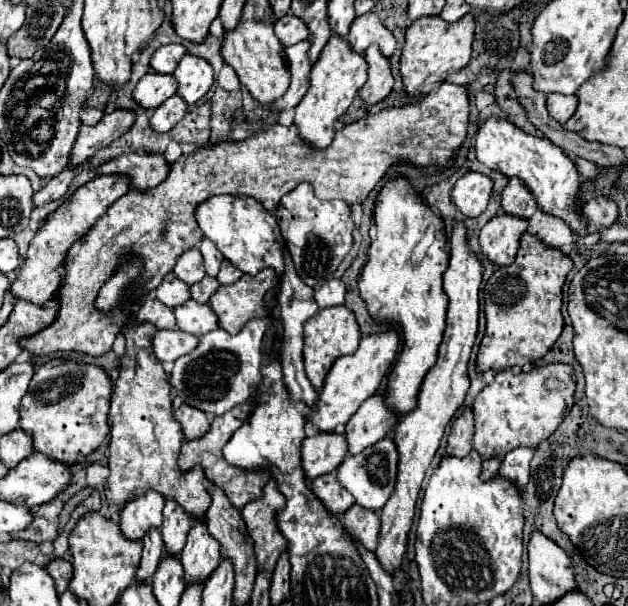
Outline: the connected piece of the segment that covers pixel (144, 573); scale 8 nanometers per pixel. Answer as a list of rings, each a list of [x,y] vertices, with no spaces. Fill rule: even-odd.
[[[151,530],[143,538],[143,556],[141,556],[135,580],[137,582],[149,582],[153,578],[161,558],[163,558],[163,540],[159,536],[159,530]]]

